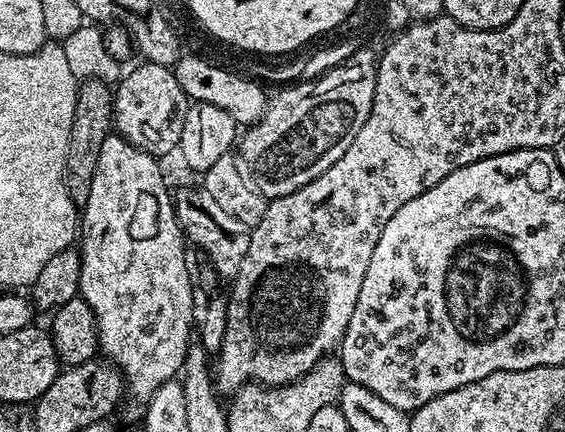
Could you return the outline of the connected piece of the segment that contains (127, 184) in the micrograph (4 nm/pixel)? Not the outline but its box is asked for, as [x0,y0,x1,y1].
[77,134,197,402]

